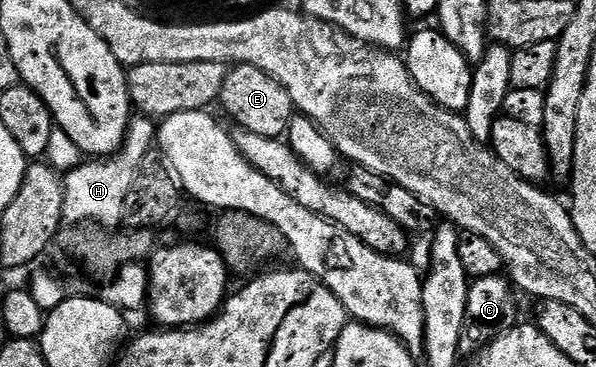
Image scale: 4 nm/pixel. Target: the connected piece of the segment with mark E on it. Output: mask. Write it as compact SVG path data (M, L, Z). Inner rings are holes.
M239 63L230 66L225 73L219 107L222 107L237 127L247 129L251 133L259 133L259 137L281 139L289 130L289 123L295 117L295 108L291 101L291 93L275 81L263 69L255 69L255 65Z

